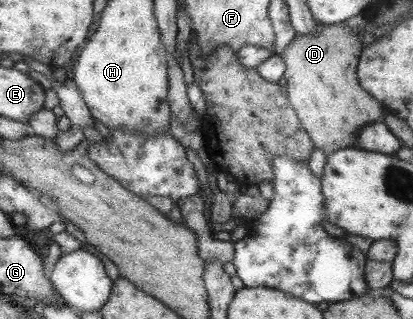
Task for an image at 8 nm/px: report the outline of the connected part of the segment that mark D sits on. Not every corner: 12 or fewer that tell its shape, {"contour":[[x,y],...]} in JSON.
{"contour":[[315,21],[283,53],[287,100],[325,156],[384,106],[355,74],[361,35]]}

